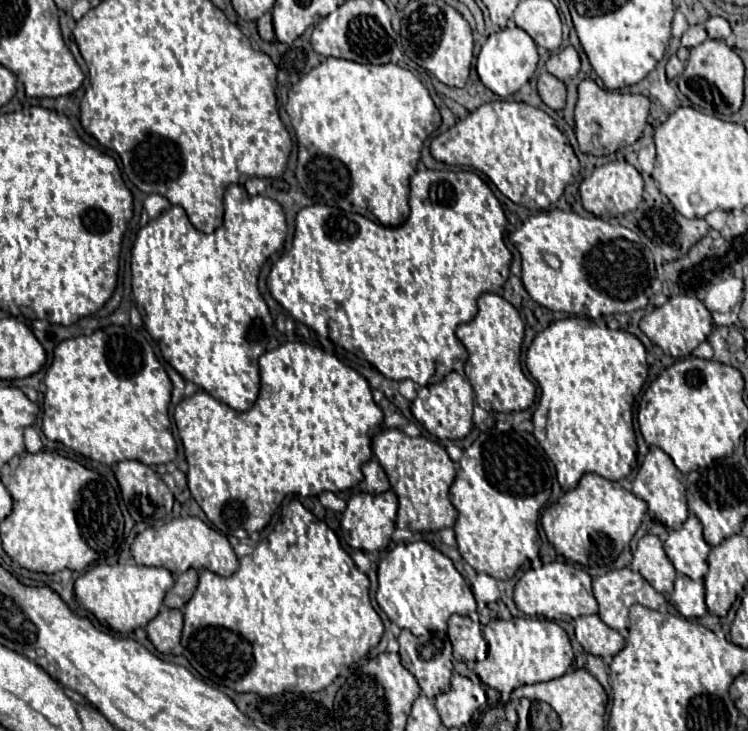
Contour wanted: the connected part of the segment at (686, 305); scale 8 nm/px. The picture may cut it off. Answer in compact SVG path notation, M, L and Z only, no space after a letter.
M670 296L664 306L656 308L654 312L646 314L640 320L640 330L654 344L658 344L664 350L664 354L674 358L690 356L690 352L710 336L712 328L714 328L712 314L706 310L706 306L698 298L692 298L692 296Z

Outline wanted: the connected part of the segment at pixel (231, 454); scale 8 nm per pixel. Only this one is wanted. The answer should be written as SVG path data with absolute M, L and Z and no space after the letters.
M286 342L266 352L260 358L260 378L260 396L246 412L230 410L204 390L184 398L174 410L174 420L190 466L188 488L214 528L236 538L246 538L262 530L286 494L318 496L326 490L342 492L354 488L364 478L360 468L372 458L372 436L384 416L380 406L372 400L366 378L318 346Z

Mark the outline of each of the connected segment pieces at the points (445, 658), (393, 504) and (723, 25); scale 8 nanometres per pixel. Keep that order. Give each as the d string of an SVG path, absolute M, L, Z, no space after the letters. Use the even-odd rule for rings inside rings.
M402 630L398 642L402 666L414 674L428 698L450 690L452 646L448 638L438 634L414 636L410 630Z
M388 490L384 494L360 492L354 498L350 498L348 506L342 514L342 524L340 524L346 544L356 550L362 550L362 552L384 550L396 528L396 510L398 510L398 498L392 490Z
M720 16L708 18L706 24L704 24L704 28L706 28L708 36L710 36L710 38L716 38L716 40L726 40L726 38L732 34L730 24L728 24L724 18L720 18Z

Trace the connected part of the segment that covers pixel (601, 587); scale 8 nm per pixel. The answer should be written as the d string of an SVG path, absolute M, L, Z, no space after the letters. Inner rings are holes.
M620 568L620 570L610 570L603 576L594 578L594 596L600 604L600 612L598 616L610 626L610 628L616 628L624 638L628 636L628 608L632 604L642 604L646 608L652 608L652 610L658 610L664 602L666 602L666 596L656 592L638 572L630 570L630 568Z

